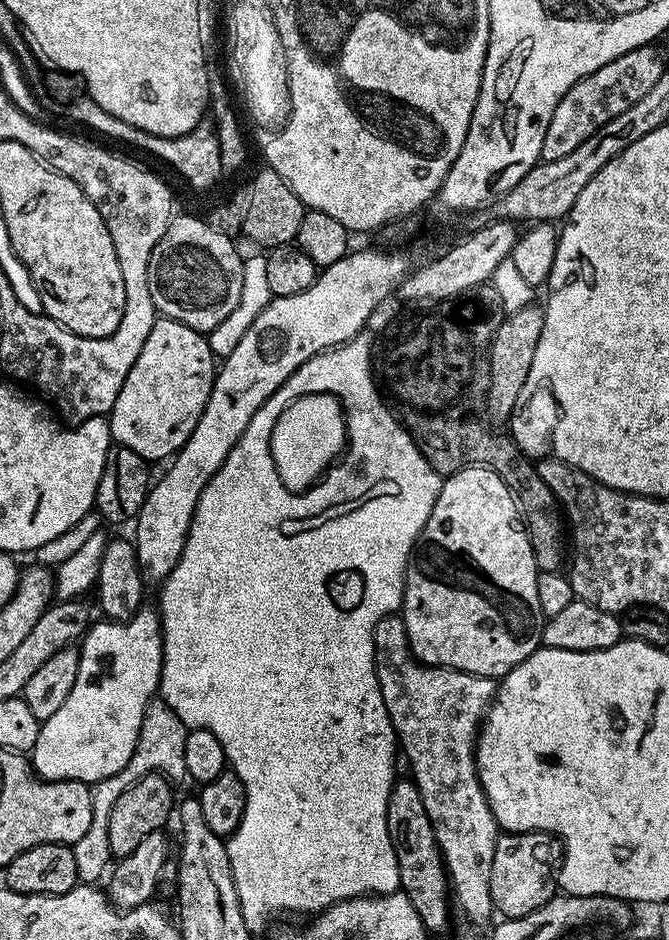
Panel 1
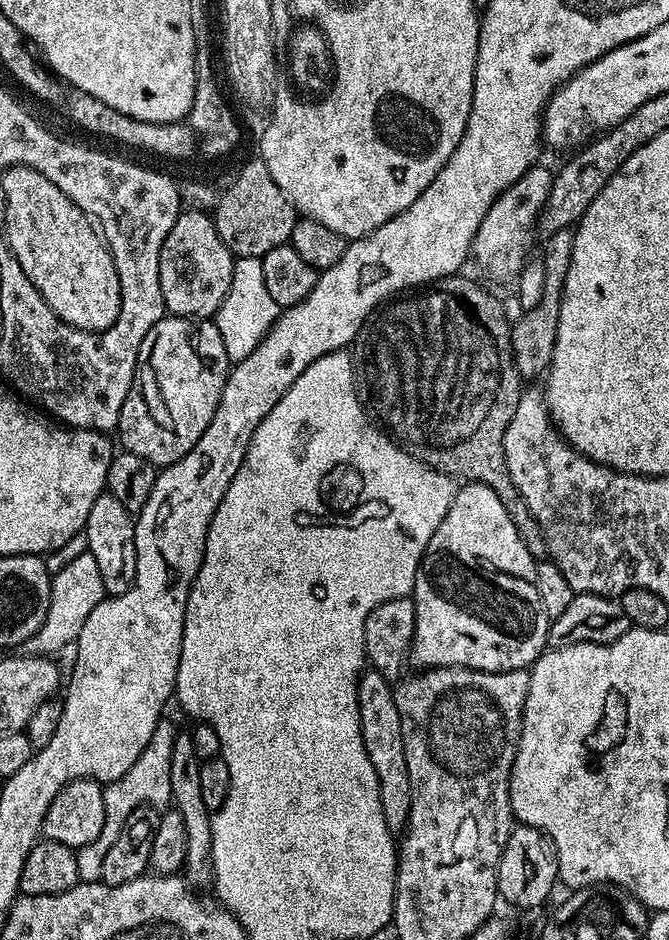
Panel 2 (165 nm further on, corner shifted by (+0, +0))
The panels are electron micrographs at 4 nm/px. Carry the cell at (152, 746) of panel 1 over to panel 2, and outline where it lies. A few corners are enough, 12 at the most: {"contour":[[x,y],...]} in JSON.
{"contour":[[162,718],[138,762],[103,785],[102,834],[75,849],[94,884],[102,858],[139,808],[172,804],[170,754],[178,731]]}

